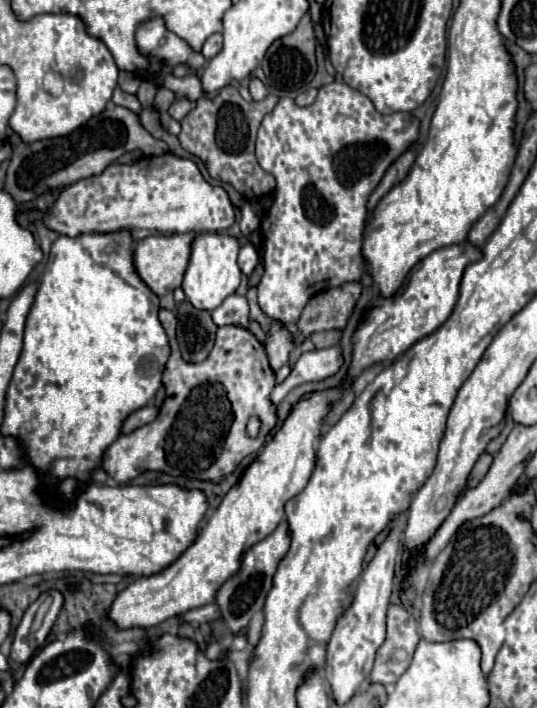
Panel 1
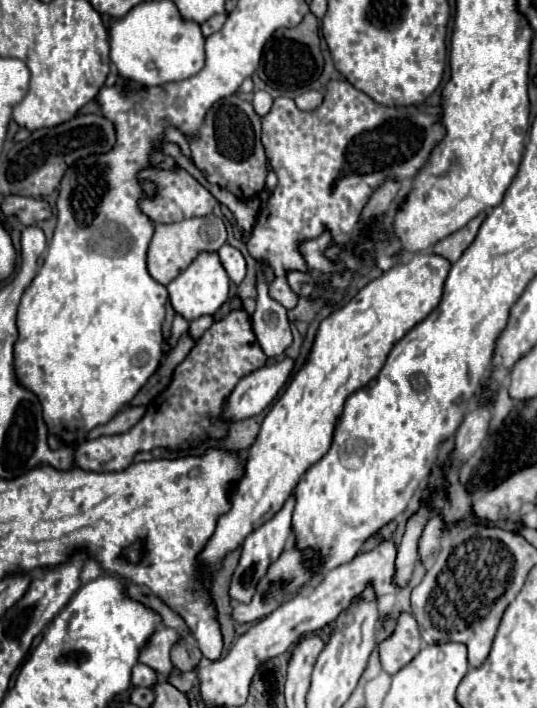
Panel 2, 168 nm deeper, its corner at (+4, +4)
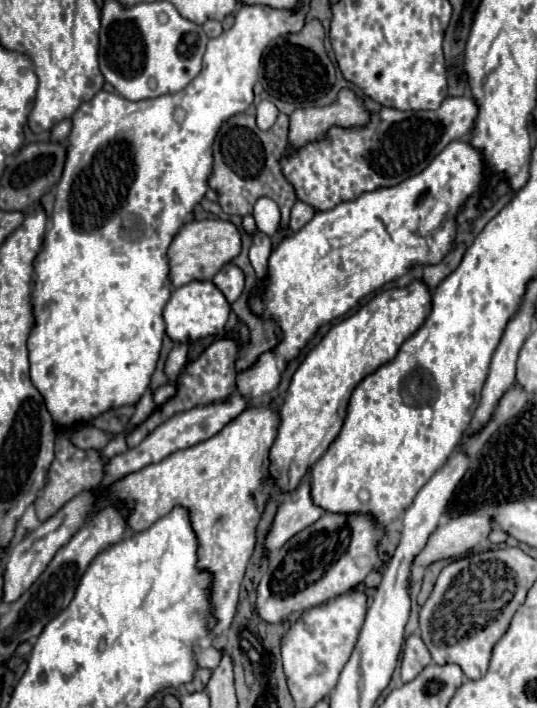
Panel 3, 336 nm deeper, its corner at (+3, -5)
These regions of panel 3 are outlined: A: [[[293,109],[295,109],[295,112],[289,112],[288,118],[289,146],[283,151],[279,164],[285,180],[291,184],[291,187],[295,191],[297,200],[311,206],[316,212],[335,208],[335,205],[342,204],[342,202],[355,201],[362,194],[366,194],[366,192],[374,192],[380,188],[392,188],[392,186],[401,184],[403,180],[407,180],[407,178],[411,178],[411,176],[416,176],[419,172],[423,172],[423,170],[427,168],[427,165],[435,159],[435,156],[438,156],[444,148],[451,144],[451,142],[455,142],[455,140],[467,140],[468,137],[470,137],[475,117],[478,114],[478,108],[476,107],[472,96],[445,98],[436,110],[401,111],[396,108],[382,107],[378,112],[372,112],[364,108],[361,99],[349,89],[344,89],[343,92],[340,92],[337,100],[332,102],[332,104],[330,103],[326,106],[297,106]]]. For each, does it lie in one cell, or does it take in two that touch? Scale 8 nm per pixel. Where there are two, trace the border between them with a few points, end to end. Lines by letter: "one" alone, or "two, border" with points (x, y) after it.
A: two, border (368, 111), (365, 123), (347, 127), (333, 124), (318, 139), (296, 148), (289, 146)

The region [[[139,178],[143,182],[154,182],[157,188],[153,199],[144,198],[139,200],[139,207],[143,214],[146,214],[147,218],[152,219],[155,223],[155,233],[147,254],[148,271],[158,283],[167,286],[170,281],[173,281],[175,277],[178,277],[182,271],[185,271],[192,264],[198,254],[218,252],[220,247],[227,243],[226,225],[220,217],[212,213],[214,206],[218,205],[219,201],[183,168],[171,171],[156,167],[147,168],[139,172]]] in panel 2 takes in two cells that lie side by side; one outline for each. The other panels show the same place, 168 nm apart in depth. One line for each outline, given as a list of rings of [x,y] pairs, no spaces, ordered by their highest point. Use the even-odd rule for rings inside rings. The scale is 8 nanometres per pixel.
[[[156,167],[147,168],[139,172],[139,178],[143,182],[154,182],[157,188],[153,199],[139,200],[139,207],[143,214],[146,214],[147,218],[152,219],[155,224],[177,223],[184,219],[209,215],[213,212],[214,206],[219,204],[219,201],[183,168],[171,171]]]
[[[210,213],[200,217],[184,219],[177,223],[155,224],[155,233],[151,239],[147,254],[147,267],[153,279],[167,286],[182,271],[192,264],[198,254],[218,252],[227,242],[227,231],[224,221]]]

